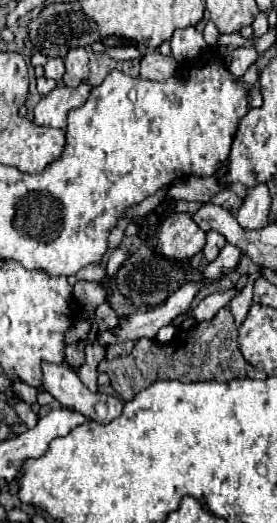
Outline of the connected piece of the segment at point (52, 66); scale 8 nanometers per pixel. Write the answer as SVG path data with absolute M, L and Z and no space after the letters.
M49 58L49 62L45 64L45 76L53 78L55 82L61 82L61 76L65 74L65 64L61 58Z

